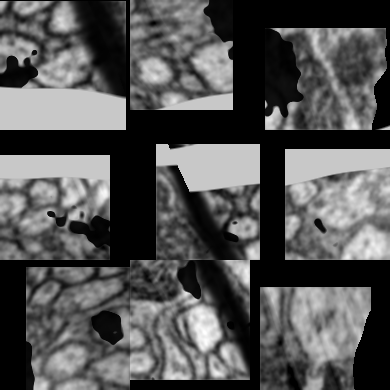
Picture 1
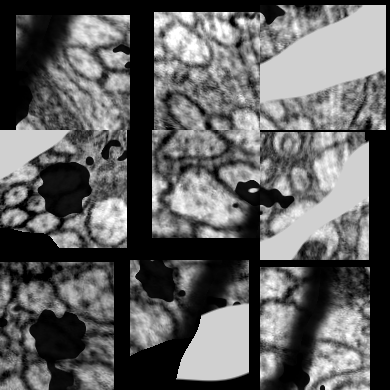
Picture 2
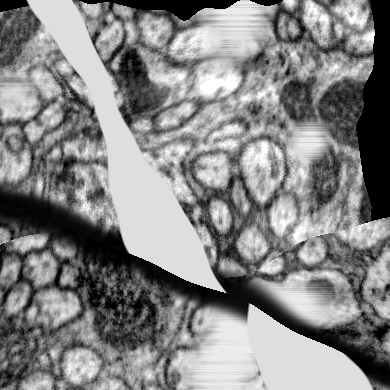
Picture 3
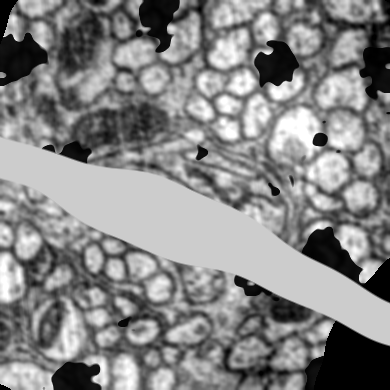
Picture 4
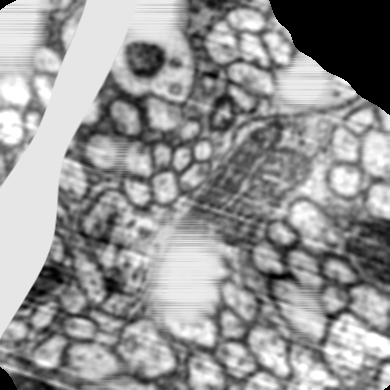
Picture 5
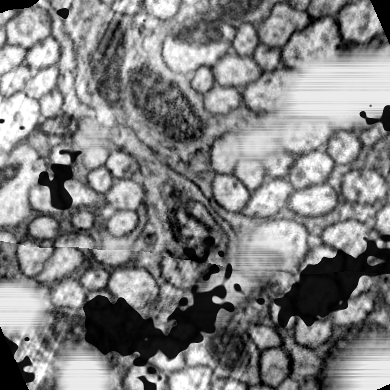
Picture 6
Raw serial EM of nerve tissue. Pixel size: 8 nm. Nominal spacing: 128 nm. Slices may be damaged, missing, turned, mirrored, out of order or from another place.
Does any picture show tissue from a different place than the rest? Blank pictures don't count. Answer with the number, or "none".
none

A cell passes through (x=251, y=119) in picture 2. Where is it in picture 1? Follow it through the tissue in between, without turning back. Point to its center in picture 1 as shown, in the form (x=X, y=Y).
(x=302, y=190)

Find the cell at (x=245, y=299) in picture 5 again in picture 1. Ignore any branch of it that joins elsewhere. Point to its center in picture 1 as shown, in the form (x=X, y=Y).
(x=36, y=221)

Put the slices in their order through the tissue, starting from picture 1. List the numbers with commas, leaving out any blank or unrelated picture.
1, 3, 5, 6, 4, 2

